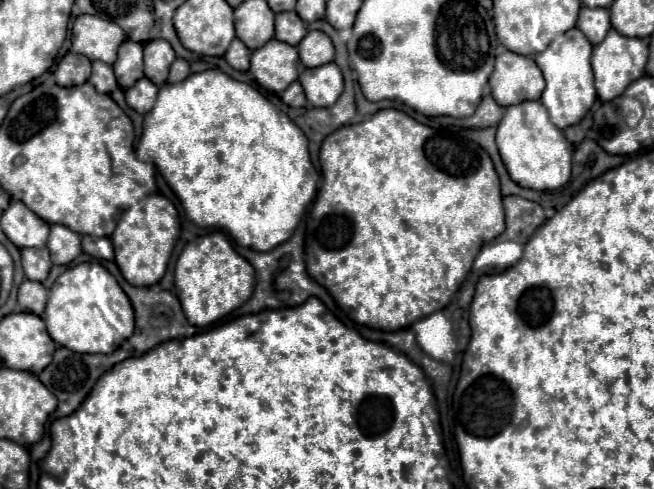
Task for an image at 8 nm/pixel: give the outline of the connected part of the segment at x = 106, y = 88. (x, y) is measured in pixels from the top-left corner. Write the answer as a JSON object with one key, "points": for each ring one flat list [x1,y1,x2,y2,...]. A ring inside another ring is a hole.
{"points":[[94,61,92,63,90,83,96,87,98,93,112,93,118,87,116,77,112,73,112,67,106,65,106,63,102,63,102,61]]}

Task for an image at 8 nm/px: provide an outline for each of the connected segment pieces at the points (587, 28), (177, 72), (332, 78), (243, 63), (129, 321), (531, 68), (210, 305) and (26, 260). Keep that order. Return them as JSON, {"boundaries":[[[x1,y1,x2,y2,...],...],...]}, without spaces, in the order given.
{"boundaries":[[[582,7,580,17,578,17,578,29,588,37,592,45,598,45,608,29,610,29,610,13,608,9,590,9]],[[176,59,170,69,168,81,184,81,184,77,190,75,190,63,186,59]],[[336,63,306,69,300,79,308,103,314,107,332,107,344,89,344,79]],[[236,37,230,45,230,49,226,51,224,59,228,61,228,65,232,65,238,71,248,71,250,67,250,49]],[[96,261,70,267,54,281,44,321,52,339,76,353,112,353,134,333,134,309,128,295]],[[504,51,496,57,490,87,496,103,508,107,520,101,540,99,544,91,544,77,532,57]],[[222,231,204,235,184,247,176,263,174,291,192,325,212,325,238,309,254,289,254,269,240,257]],[[22,249,22,267,26,273,26,279,32,281,44,281,48,277,48,271,52,267,48,249]]]}

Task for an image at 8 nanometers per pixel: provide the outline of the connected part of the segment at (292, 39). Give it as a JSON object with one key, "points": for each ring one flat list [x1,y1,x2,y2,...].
{"points":[[296,11,278,13,274,27,276,27,276,39,284,41,288,45,298,45,302,41,302,37,308,33,306,23,298,17]]}

